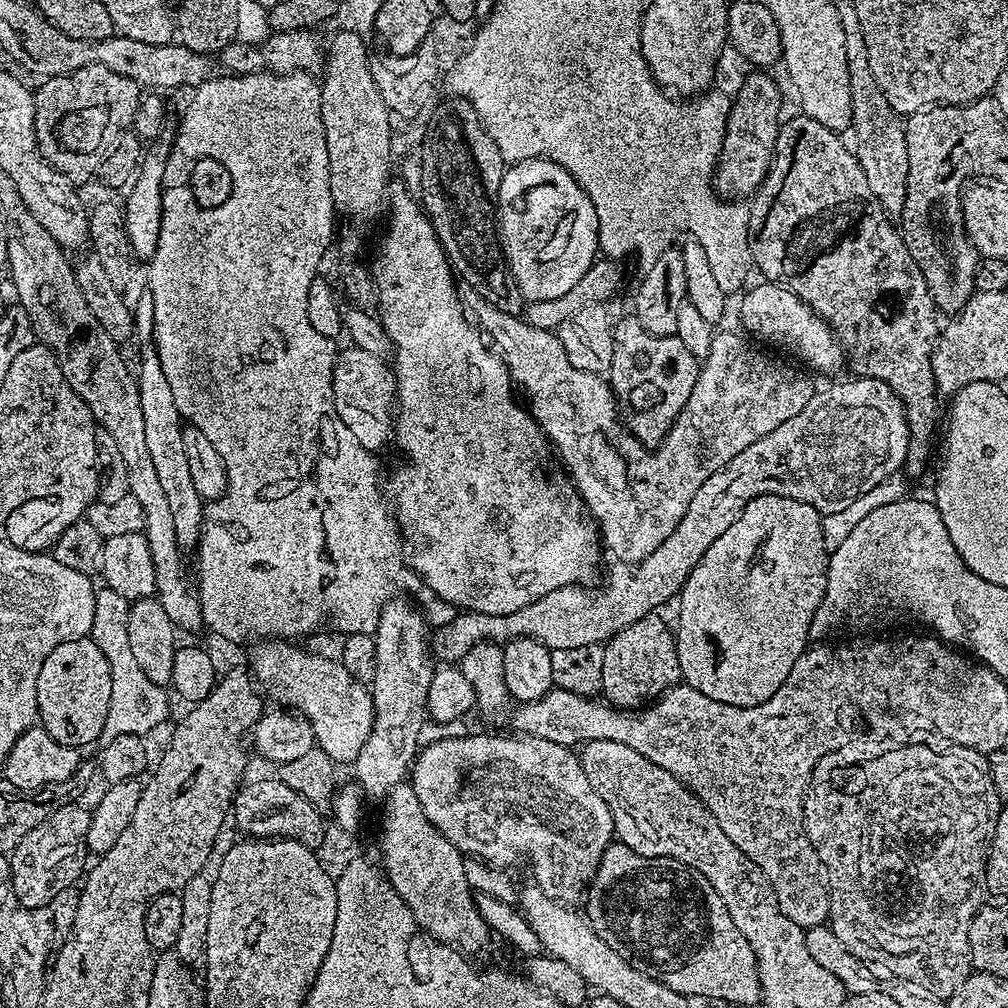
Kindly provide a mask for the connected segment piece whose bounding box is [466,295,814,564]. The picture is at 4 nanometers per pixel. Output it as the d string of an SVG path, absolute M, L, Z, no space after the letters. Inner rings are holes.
M473 295L471 299L466 304L471 319L491 341L495 351L500 353L508 373L522 392L524 387L528 395L527 407L537 424L544 429L545 437L551 443L552 440L556 443L580 491L579 499L583 507L598 525L603 547L607 551L609 548L621 564L641 564L650 554L654 554L654 550L658 550L658 546L662 546L662 542L674 534L675 528L682 522L682 516L686 514L686 506L690 506L690 498L698 494L698 486L702 486L706 478L738 458L746 446L754 446L754 442L766 438L766 434L772 430L778 430L782 422L790 422L794 414L798 414L814 399L814 387L798 369L759 352L755 348L757 345L739 331L717 331L712 338L710 354L703 357L700 364L700 373L686 406L659 447L649 450L645 441L633 436L622 423L611 383L603 375L570 366L570 358L566 358L566 350L555 331L536 329L520 316L502 314L502 310L490 306L490 302L478 295Z

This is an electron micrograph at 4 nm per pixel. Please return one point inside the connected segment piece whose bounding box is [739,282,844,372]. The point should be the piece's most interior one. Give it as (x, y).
(770, 312)

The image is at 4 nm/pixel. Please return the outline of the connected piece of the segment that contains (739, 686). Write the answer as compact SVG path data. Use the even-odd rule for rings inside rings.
M759 496L740 517L702 554L698 566L678 597L680 621L675 621L676 649L683 683L697 688L706 698L739 708L766 702L786 682L794 662L810 644L810 626L826 594L829 549L824 547L822 514L792 498Z

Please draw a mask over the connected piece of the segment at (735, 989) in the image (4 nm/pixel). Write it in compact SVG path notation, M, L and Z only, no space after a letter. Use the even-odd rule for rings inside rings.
M613 842L602 854L596 875L586 891L588 925L602 942L606 942L606 946L610 946L610 950L614 950L614 954L618 954L618 958L624 958L634 970L640 970L662 982L662 986L670 986L670 990L678 990L678 994L689 998L705 996L708 1000L725 1000L728 1004L761 1003L758 966L750 942L742 938L742 930L734 926L726 902L718 898L714 886L710 886L702 874L676 860L643 856L625 844Z

